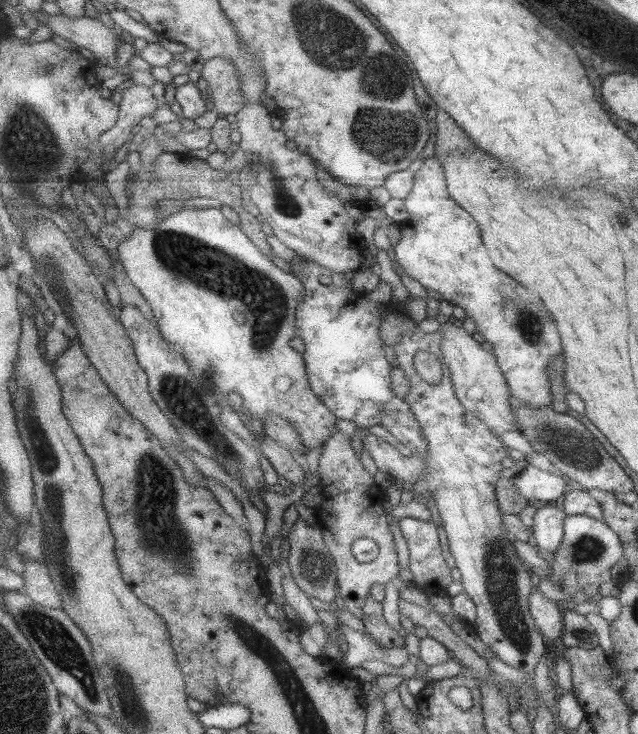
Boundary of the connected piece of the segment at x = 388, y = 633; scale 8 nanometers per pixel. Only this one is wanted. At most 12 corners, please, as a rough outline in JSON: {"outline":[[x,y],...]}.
{"outline":[[367,595],[360,606],[363,633],[386,649],[404,648],[387,624],[381,603]]}

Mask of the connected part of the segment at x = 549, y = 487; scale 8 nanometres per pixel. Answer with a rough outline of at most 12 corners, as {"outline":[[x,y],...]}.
{"outline":[[525,465],[514,491],[551,504],[568,490],[561,474]]}

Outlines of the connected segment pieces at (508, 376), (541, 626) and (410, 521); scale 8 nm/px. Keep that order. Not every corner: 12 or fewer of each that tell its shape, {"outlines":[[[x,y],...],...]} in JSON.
{"outlines":[[[422,159],[393,246],[462,308],[512,398],[549,405],[559,336]],[[535,586],[530,615],[543,640],[555,641],[563,630],[562,613]],[[398,522],[409,552],[412,584],[446,588],[452,579],[436,525]]]}

